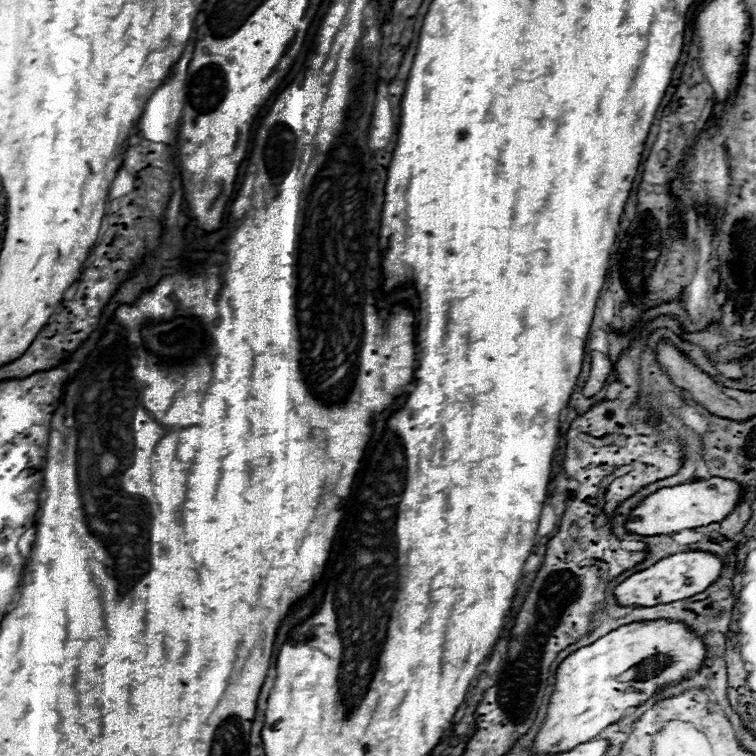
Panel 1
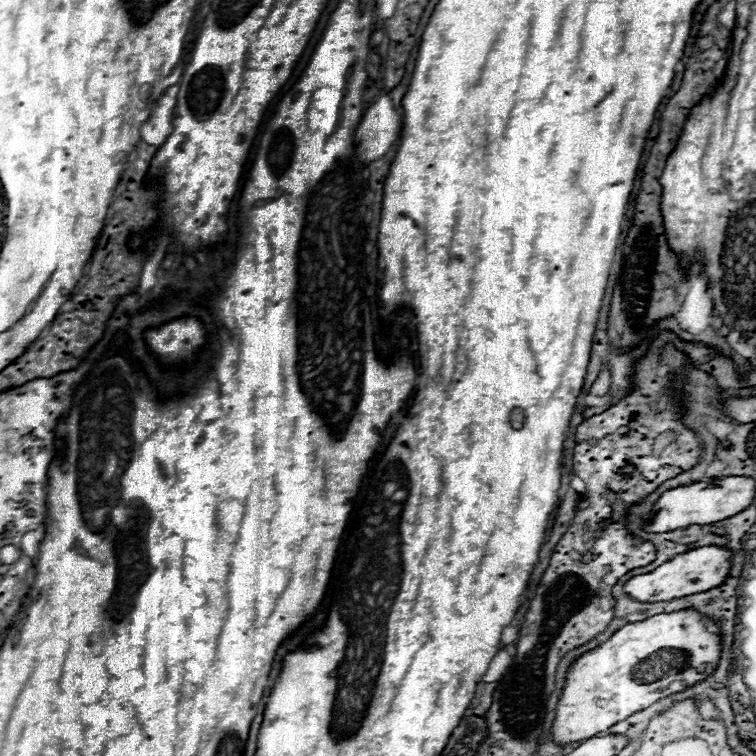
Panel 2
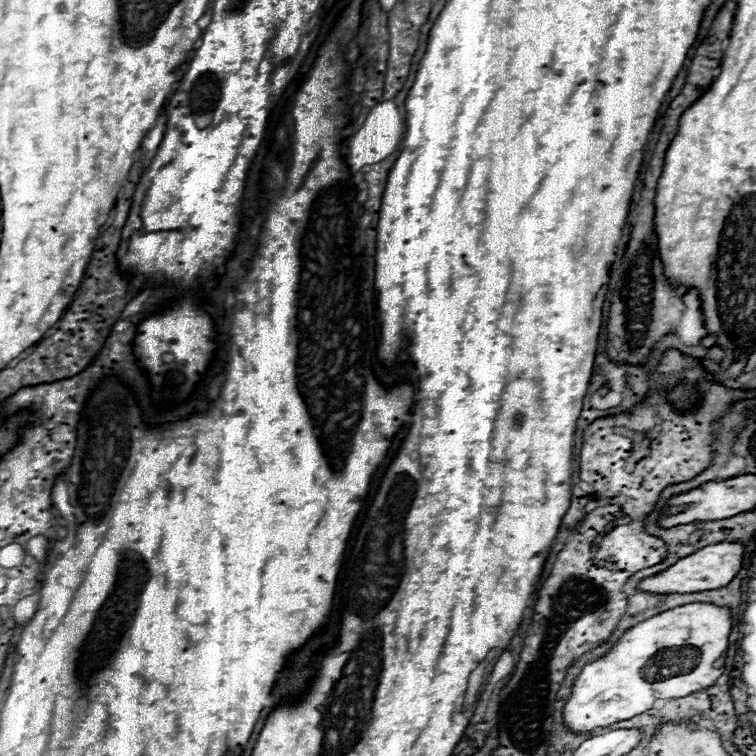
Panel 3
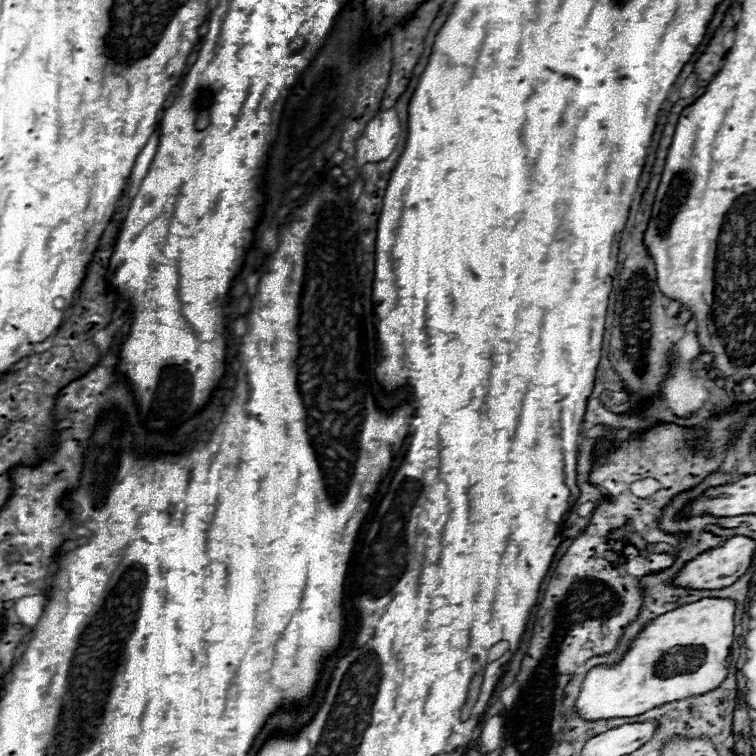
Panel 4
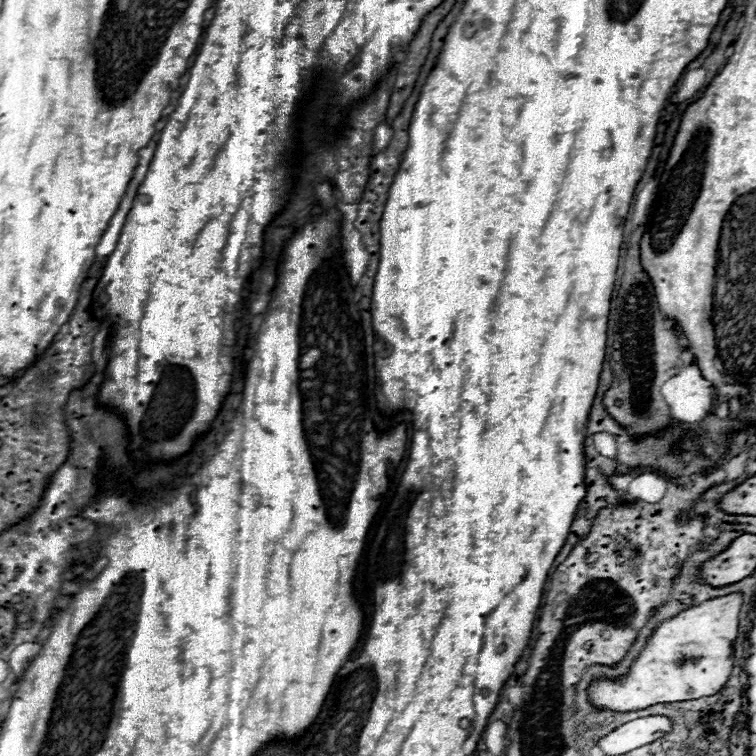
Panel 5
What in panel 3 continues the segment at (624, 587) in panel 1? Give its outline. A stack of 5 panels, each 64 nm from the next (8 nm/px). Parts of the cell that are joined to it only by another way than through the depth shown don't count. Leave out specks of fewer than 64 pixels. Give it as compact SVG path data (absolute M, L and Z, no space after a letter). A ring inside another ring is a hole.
M720 542L720 544L710 544L682 560L678 560L672 568L664 570L658 576L646 578L640 588L648 592L660 592L660 594L670 594L670 592L702 592L704 588L722 588L724 584L730 584L734 576L740 572L744 564L744 544L740 542Z

